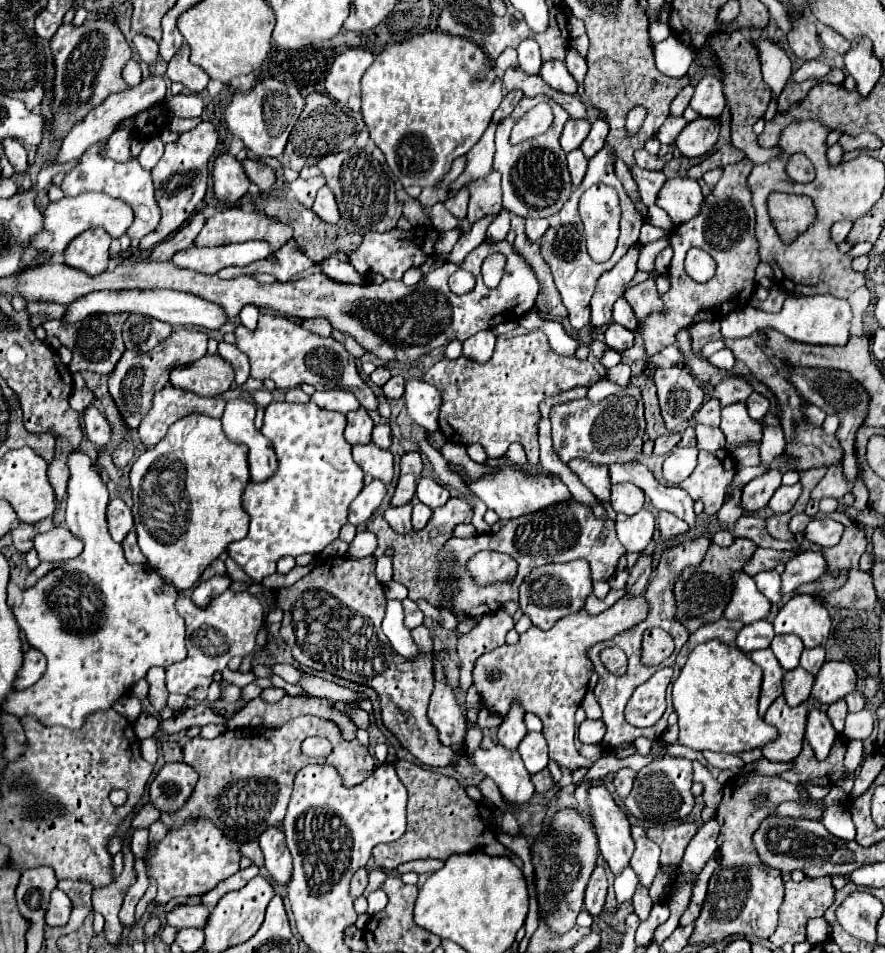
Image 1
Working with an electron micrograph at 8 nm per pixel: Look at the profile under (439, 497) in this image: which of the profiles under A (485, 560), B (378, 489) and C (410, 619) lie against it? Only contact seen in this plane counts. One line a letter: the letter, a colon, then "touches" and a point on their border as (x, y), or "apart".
A: apart
B: apart
C: apart

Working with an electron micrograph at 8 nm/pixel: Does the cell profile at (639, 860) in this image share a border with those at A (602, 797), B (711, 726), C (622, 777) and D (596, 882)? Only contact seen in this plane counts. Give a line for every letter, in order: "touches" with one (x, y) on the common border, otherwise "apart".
A: touches (633, 843)
B: apart
C: apart
D: apart

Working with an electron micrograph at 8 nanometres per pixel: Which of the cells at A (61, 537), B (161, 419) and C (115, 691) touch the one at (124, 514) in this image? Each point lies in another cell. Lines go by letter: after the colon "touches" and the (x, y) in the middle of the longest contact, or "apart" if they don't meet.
A: apart
B: apart
C: touches (107, 525)

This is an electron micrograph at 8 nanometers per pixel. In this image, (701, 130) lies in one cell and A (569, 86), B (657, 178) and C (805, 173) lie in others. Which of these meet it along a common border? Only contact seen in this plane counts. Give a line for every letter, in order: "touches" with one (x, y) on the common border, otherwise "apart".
A: apart
B: apart
C: apart

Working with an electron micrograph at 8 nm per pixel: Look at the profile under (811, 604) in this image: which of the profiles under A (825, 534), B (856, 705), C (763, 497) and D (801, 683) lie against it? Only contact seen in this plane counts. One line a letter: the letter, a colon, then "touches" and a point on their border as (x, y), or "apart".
A: apart
B: apart
C: apart
D: apart

